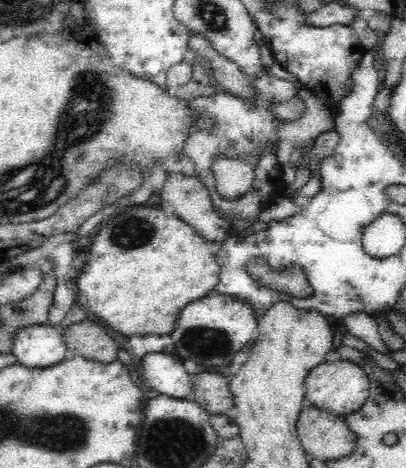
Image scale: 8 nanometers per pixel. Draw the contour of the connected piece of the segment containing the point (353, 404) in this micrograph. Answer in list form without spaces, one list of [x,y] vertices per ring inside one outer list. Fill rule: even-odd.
[[[337,360],[336,362],[319,364],[310,371],[305,380],[305,404],[328,410],[332,414],[345,416],[354,414],[361,409],[369,397],[370,378],[360,368],[359,364],[351,361]]]

